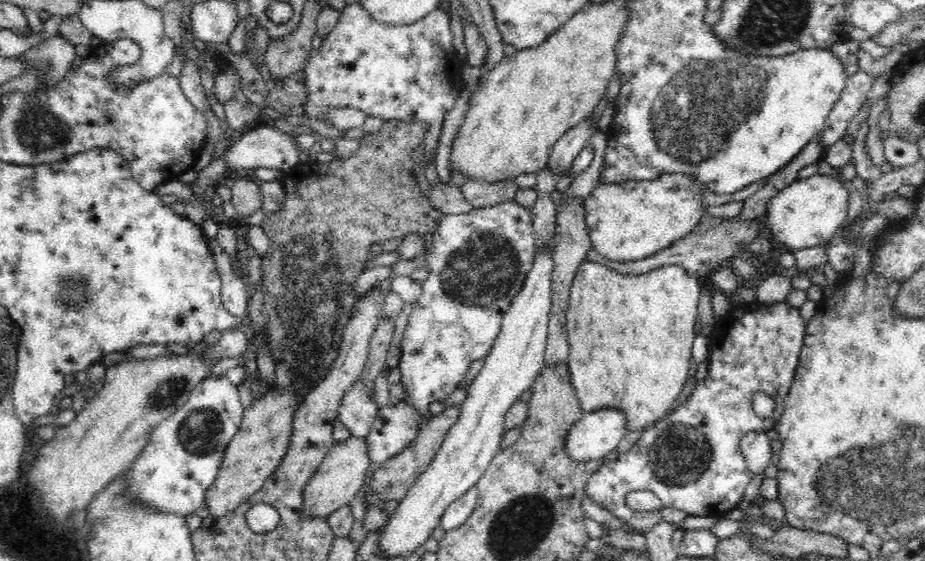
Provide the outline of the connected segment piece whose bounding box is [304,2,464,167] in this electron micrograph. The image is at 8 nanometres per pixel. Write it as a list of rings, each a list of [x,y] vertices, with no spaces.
[[[360,2],[347,5],[339,14],[336,28],[322,37],[319,50],[312,50],[308,56],[308,64],[304,70],[308,87],[308,104],[304,106],[304,115],[310,119],[325,121],[325,116],[332,109],[348,106],[362,110],[367,117],[377,116],[386,121],[428,123],[423,159],[423,166],[428,166],[430,158],[434,159],[437,156],[444,118],[454,108],[458,92],[463,87],[464,64],[457,58],[452,39],[450,18],[441,6],[414,24],[390,26],[374,21]]]

